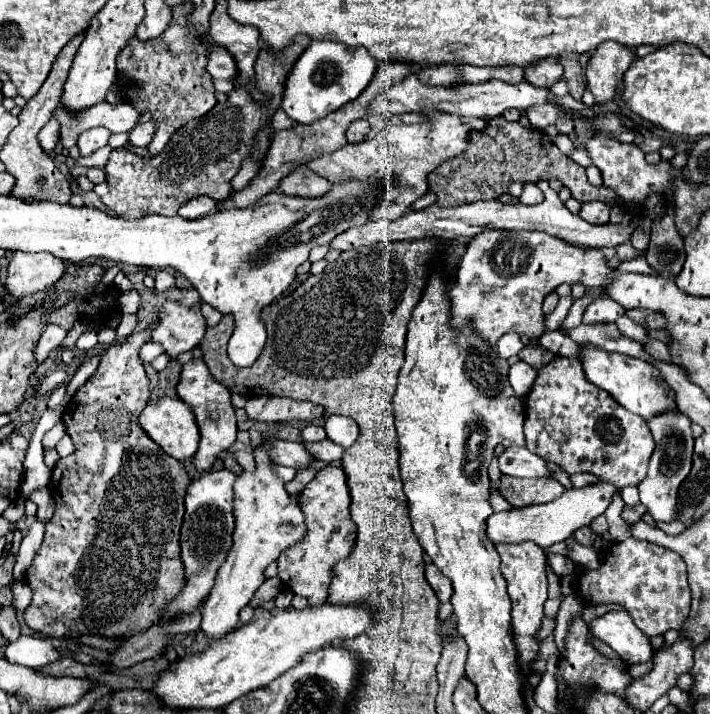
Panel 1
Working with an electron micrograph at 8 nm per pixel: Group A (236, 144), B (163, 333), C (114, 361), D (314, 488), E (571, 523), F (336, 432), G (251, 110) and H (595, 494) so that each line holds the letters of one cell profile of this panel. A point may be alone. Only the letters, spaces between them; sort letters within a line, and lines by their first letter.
A G
B
C
D
E H
F

